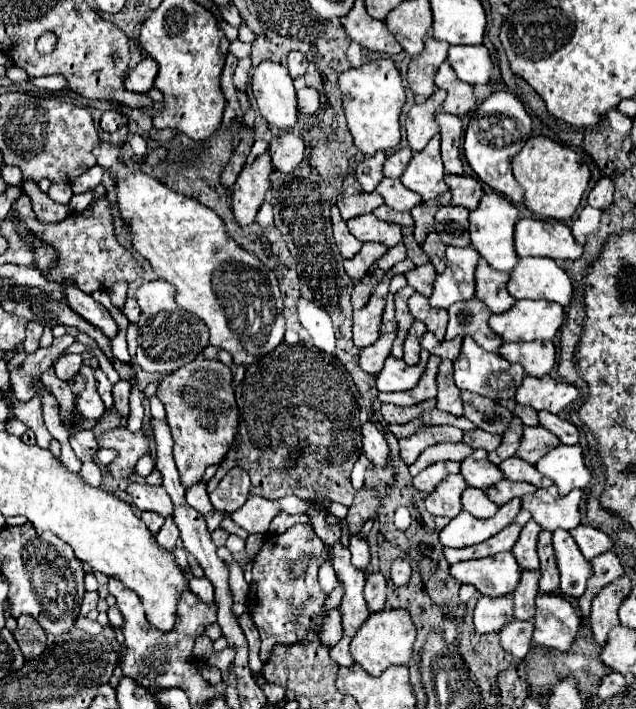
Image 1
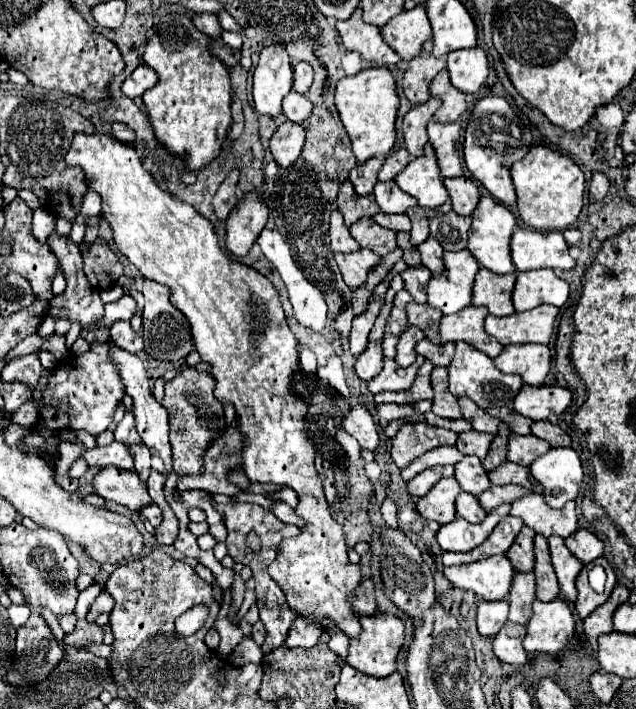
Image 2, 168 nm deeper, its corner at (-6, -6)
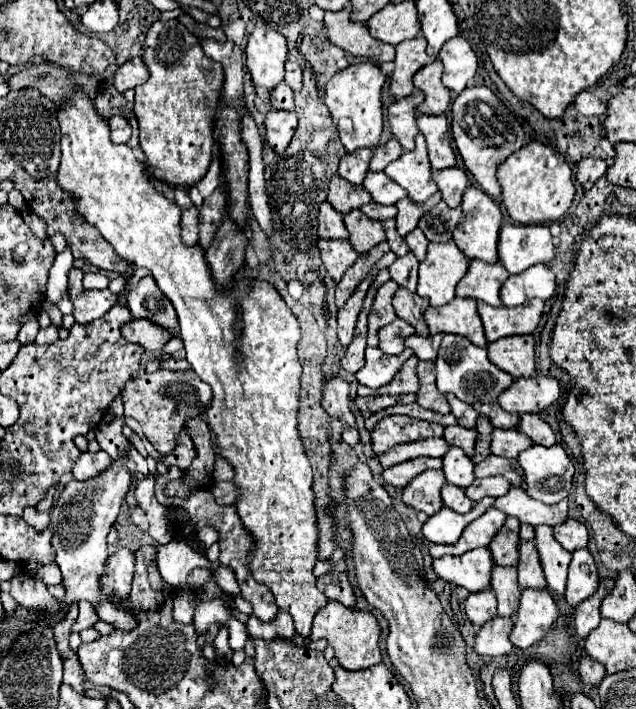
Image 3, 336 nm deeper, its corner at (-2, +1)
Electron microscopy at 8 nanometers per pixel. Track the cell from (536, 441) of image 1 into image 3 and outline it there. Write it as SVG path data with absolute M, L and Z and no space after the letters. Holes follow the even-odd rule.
M493 430L491 434L491 452L503 458L517 458L519 452L531 448L533 442L523 436L519 430Z

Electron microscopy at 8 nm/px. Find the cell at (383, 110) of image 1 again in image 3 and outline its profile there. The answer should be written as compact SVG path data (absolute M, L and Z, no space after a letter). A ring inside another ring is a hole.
M373 62L351 64L345 70L337 72L325 88L325 104L331 112L333 124L339 130L339 138L347 152L355 152L357 148L375 148L383 130L383 102L381 90L387 76Z

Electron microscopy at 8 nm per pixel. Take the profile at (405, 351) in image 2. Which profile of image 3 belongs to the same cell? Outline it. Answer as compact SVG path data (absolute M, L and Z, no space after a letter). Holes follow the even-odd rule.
M395 318L391 324L387 324L387 326L383 326L381 330L379 330L379 348L385 352L385 354L389 354L389 356L395 356L395 354L399 354L399 352L403 352L405 350L405 338L407 336L411 336L411 334L415 334L415 328L411 326L411 324L407 324L405 320L401 320L401 318Z

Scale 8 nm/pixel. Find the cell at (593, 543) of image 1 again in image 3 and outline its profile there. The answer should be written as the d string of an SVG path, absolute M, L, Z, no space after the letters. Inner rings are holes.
M565 520L563 524L555 526L555 540L569 552L579 550L579 548L587 548L589 542L589 532L585 528L583 522L579 520Z

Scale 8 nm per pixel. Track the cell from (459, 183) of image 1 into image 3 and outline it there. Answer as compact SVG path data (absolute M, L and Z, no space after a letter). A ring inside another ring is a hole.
M453 166L447 170L437 170L433 174L433 180L437 182L441 194L443 194L443 202L447 202L451 208L461 206L463 200L463 192L469 186L469 178L465 174L465 170Z

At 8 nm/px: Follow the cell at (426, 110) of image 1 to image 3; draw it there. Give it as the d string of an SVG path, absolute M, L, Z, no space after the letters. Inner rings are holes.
M415 90L411 96L401 98L389 106L389 126L393 136L401 142L403 150L415 148L415 136L419 134L415 118L417 118L417 108L423 100L425 100L423 92Z

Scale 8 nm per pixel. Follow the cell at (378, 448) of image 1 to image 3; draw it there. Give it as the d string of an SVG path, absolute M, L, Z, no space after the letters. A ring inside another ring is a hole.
M327 378L325 390L323 390L323 408L333 420L339 420L347 424L349 428L357 428L355 416L351 412L351 400L349 400L349 384L343 378Z

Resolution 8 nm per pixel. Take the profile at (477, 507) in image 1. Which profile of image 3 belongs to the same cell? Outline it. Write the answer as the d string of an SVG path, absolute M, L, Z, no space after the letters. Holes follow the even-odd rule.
M445 484L443 490L441 490L441 498L443 498L443 504L453 508L455 512L459 514L467 514L471 508L473 508L473 502L467 498L465 490L459 488L459 486L453 486L453 484Z

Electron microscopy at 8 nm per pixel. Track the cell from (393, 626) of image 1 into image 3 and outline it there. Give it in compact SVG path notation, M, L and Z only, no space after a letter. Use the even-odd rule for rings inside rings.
M329 600L327 606L323 606L315 614L315 620L313 620L311 640L319 640L319 638L325 638L335 648L335 656L339 658L339 664L347 670L371 668L383 660L381 652L379 652L381 626L371 612L353 610L353 608L347 608L335 600Z

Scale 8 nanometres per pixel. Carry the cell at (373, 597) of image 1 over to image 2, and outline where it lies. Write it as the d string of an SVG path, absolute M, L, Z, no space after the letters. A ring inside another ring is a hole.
M363 579L357 587L357 595L355 599L351 601L353 609L361 615L373 615L375 609L377 609L377 603L375 603L375 589L373 589L373 581L371 579Z

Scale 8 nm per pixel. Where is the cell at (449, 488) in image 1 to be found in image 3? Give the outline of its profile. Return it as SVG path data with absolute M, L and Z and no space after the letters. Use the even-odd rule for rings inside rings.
M427 470L421 476L415 476L415 480L411 480L411 484L403 488L403 502L433 516L443 508L441 488L445 482L447 480L443 470Z

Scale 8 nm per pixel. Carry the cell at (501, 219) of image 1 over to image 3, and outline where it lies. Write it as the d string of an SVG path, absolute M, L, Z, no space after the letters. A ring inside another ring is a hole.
M469 186L463 194L463 216L453 232L453 242L459 246L459 250L469 258L469 260L483 260L483 262L489 262L489 264L495 264L499 262L499 256L497 256L497 236L499 236L499 230L501 230L501 224L503 224L503 214L501 214L501 208L497 206L497 202L487 196L483 190L475 188L475 186Z

